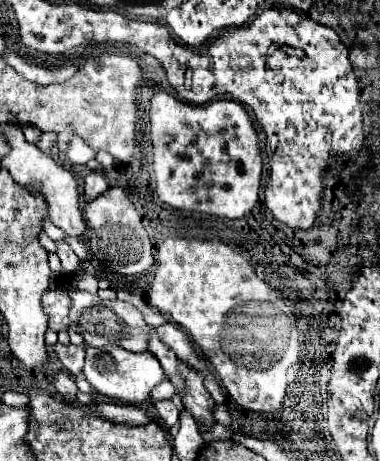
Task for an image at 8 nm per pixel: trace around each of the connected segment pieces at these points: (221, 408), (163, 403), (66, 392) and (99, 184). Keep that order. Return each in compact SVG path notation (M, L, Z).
M216 404L214 406L214 410L212 410L212 418L214 418L214 422L220 422L220 424L224 424L226 428L230 428L230 414L228 414L228 408L226 408L226 404Z
M160 400L160 402L154 402L154 406L158 410L158 416L164 420L168 428L172 428L178 422L178 410L172 404L172 400Z
M56 372L52 376L52 384L54 384L54 388L58 390L58 394L62 398L66 398L68 402L74 402L76 400L78 388L76 388L76 382L72 380L72 376L68 372Z
M92 172L92 174L86 176L86 180L84 180L84 194L86 194L86 196L98 198L98 196L100 196L102 192L106 192L106 190L108 190L108 184L106 184L106 180L102 178L102 174Z

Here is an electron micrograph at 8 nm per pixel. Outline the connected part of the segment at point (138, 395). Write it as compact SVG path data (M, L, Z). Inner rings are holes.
M108 344L102 348L94 346L84 348L86 348L84 374L88 382L94 386L94 390L108 398L114 398L124 404L144 404L150 400L150 390L164 380L164 370L150 352L128 352L118 344Z

